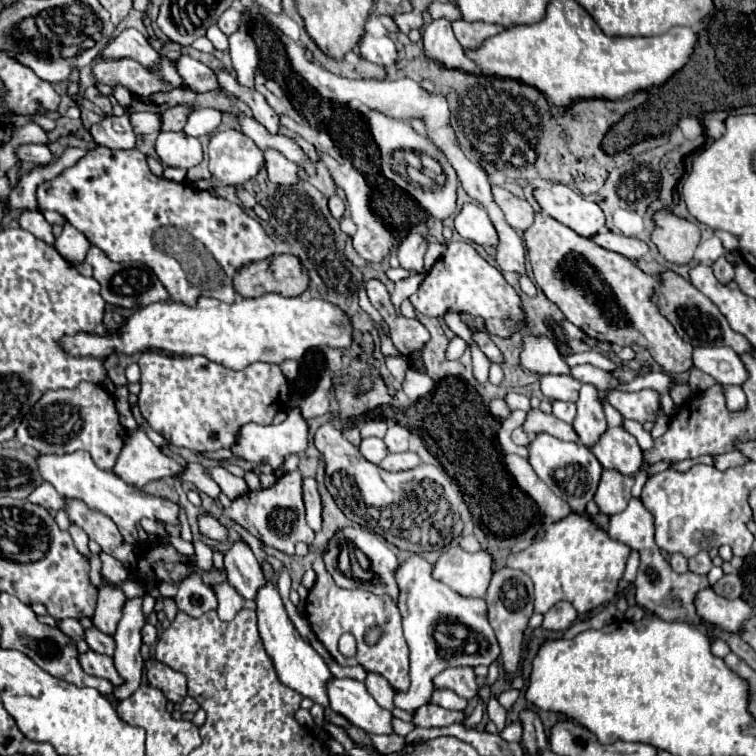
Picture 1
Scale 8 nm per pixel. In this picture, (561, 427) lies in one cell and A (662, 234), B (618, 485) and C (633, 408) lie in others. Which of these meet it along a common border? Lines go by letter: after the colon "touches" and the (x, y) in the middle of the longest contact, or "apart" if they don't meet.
A: apart
B: apart
C: apart

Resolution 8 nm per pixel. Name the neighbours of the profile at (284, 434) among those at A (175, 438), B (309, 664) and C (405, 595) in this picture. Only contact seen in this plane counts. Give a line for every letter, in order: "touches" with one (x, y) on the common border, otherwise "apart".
A: touches (243, 424)
B: apart
C: apart

